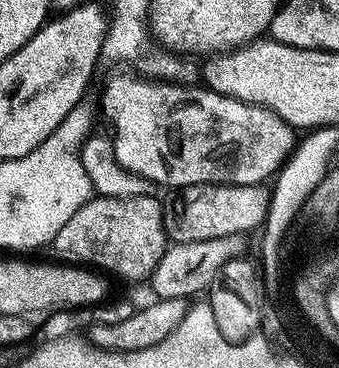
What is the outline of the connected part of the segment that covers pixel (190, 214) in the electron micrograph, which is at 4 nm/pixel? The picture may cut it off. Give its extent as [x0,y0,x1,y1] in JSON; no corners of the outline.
[163,184,272,244]

